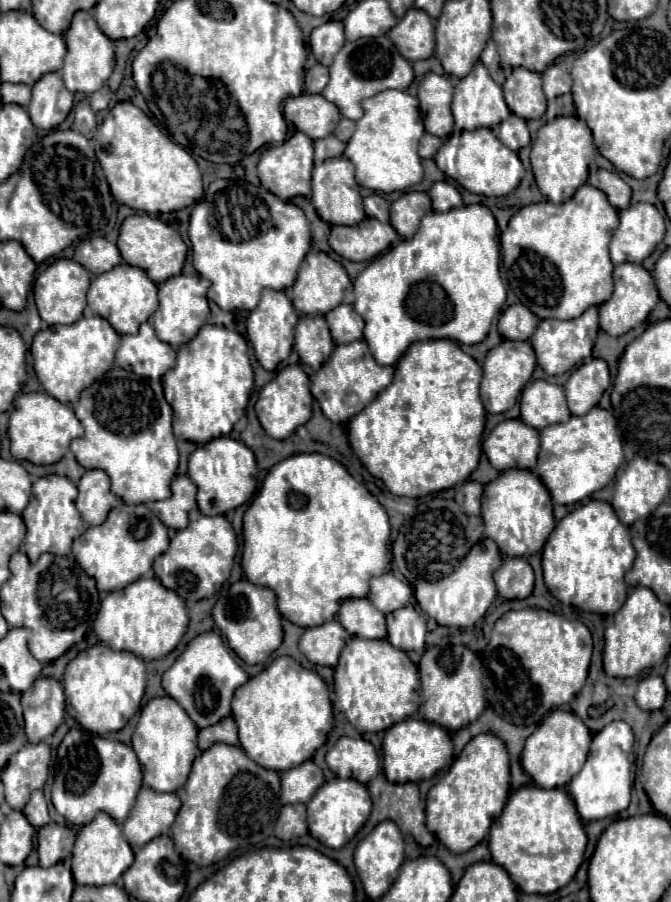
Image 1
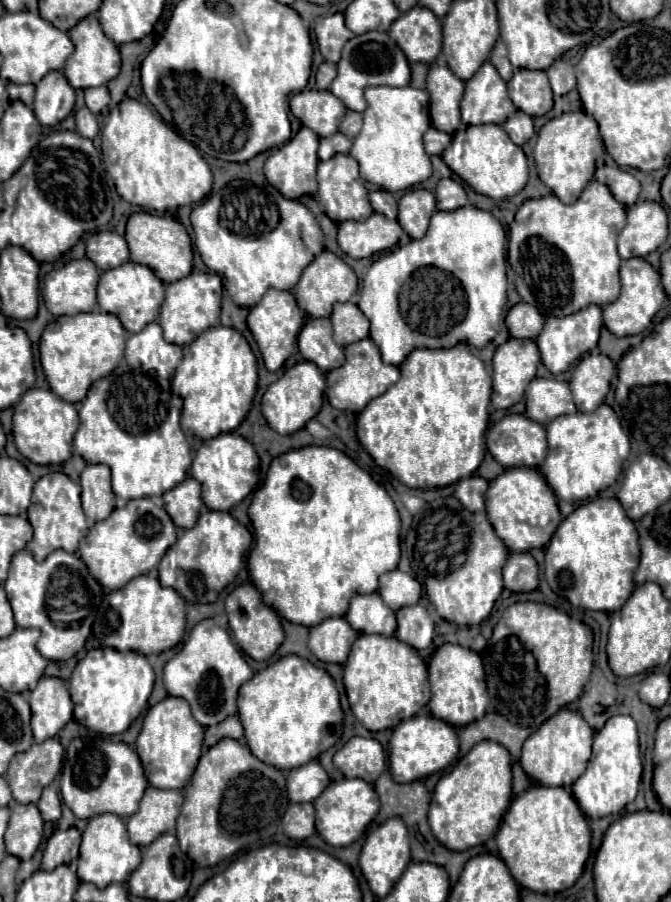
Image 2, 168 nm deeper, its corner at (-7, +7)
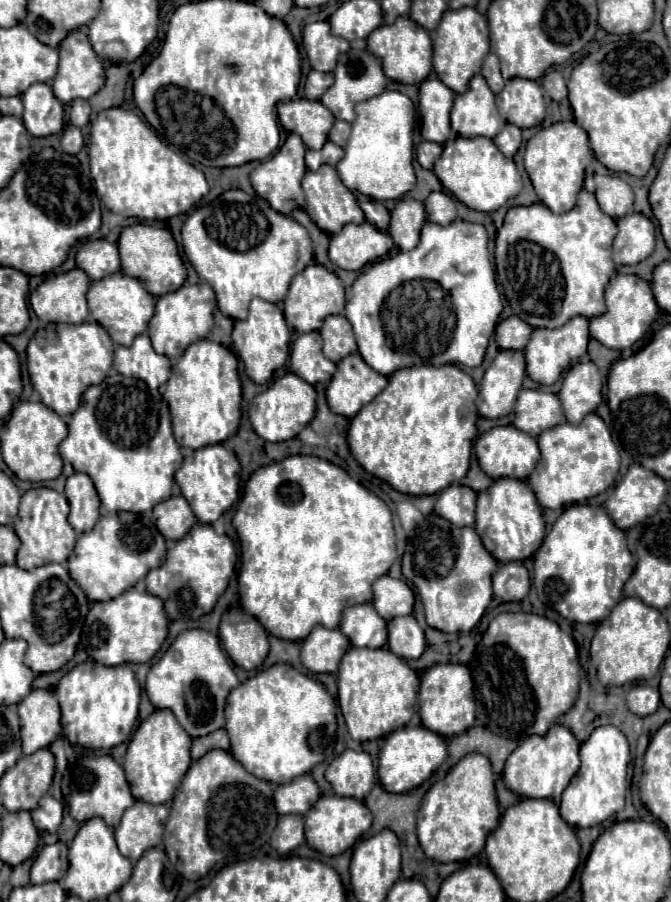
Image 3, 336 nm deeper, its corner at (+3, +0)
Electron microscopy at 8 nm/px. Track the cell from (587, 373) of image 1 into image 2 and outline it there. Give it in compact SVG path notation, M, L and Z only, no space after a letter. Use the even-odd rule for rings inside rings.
M588 354L574 368L570 388L580 412L594 412L610 390L614 364L604 354Z

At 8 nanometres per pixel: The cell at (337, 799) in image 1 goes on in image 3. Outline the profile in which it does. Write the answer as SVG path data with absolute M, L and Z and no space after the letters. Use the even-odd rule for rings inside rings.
M322 795L312 811L308 811L308 815L304 815L306 819L306 841L312 849L320 851L322 855L340 855L346 849L350 849L356 839L370 827L372 823L372 813L370 809L352 797L338 797L338 795Z

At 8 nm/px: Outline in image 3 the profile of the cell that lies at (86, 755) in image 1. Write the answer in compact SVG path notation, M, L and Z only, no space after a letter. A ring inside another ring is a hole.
M110 755L82 757L76 765L72 765L62 775L60 789L62 789L62 795L64 795L64 801L68 805L70 815L78 823L84 823L84 821L88 821L92 817L100 817L110 827L116 827L116 823L120 823L124 811L128 807L132 807L132 803L136 801L132 797L132 793L130 793L128 781L124 777L124 769Z

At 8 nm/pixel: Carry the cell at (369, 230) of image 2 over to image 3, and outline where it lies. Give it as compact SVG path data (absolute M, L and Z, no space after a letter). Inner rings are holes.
M370 223L344 225L340 233L330 237L328 255L340 269L358 271L366 263L384 257L392 249L394 241L388 233L376 229Z

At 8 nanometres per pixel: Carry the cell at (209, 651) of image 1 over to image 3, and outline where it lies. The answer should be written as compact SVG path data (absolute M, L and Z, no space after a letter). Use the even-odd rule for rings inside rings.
M188 629L188 631L182 631L176 637L176 641L170 645L170 649L164 653L164 657L152 665L146 677L146 695L156 709L164 709L164 707L170 709L190 737L204 737L224 727L226 697L232 691L232 687L238 687L238 683L240 681L232 669L232 663L228 661L226 653L220 647L218 637L204 629Z

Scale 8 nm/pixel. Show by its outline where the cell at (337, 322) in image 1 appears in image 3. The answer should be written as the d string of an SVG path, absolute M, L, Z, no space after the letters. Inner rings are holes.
M330 315L324 319L320 335L324 341L324 355L334 363L338 363L344 355L356 353L358 349L352 325L344 315Z

